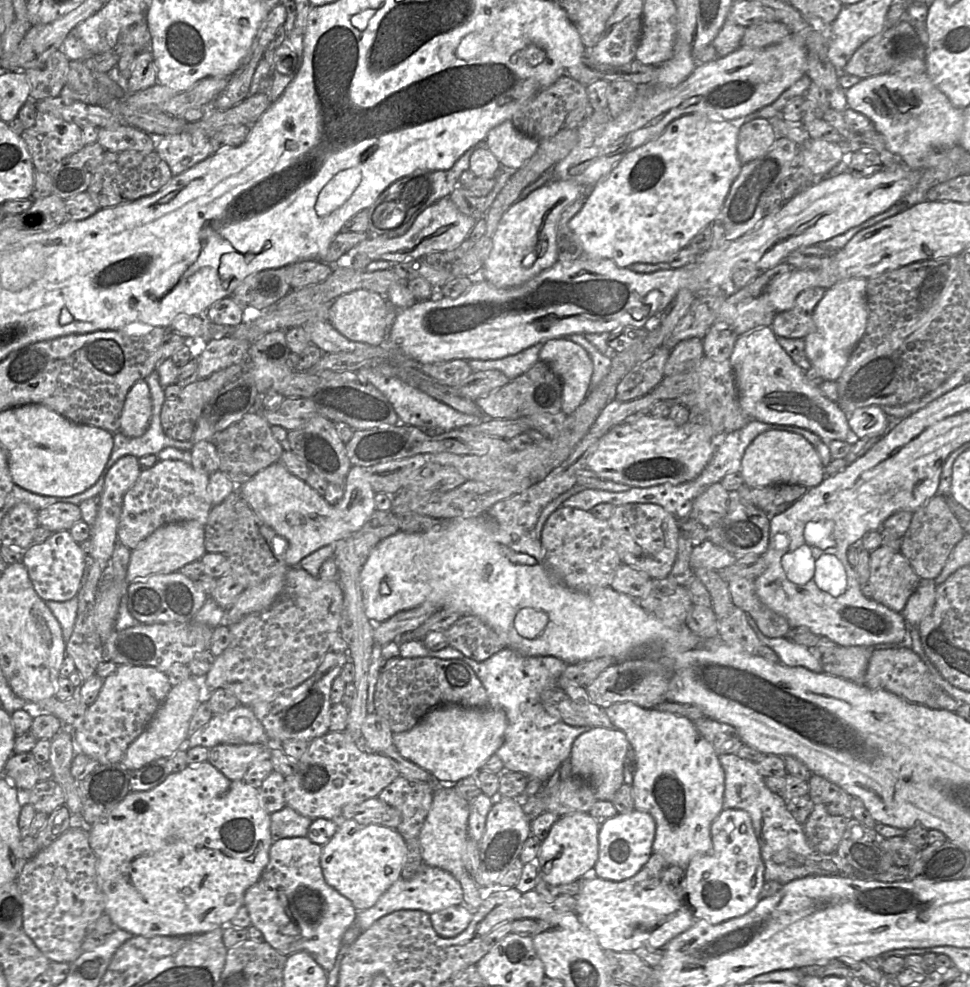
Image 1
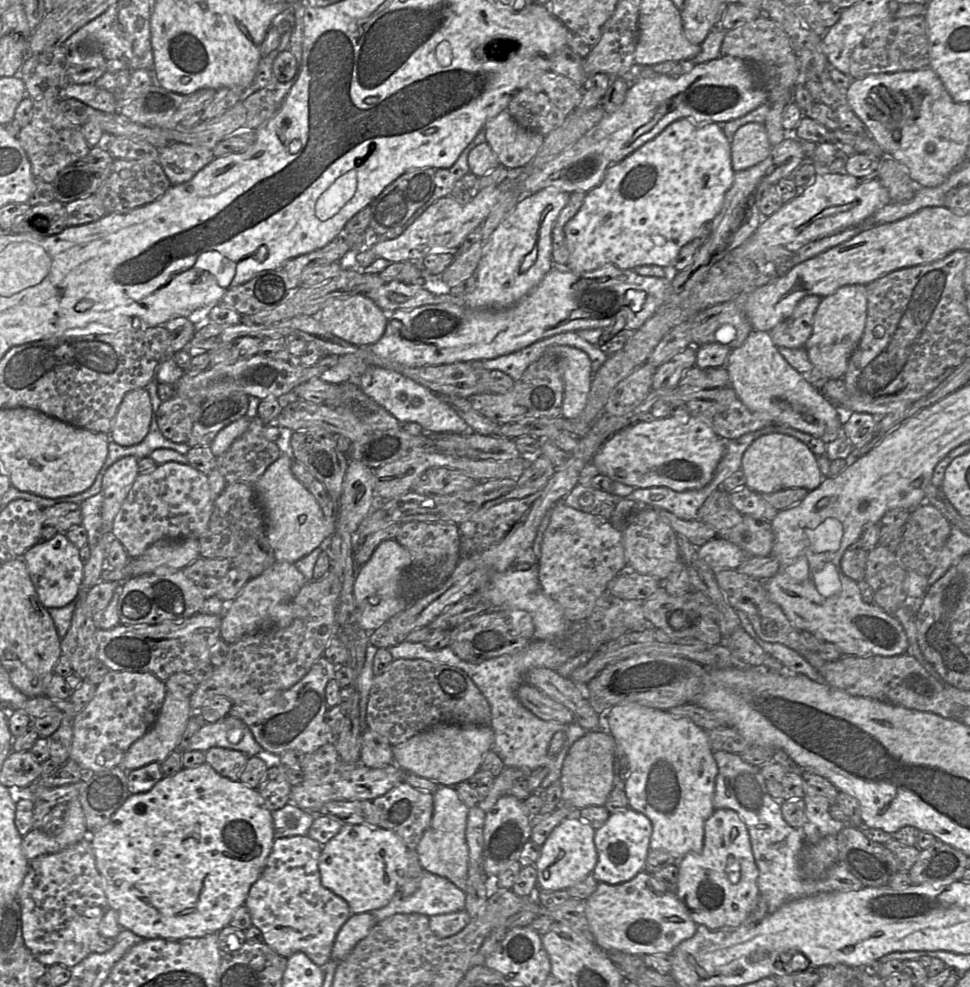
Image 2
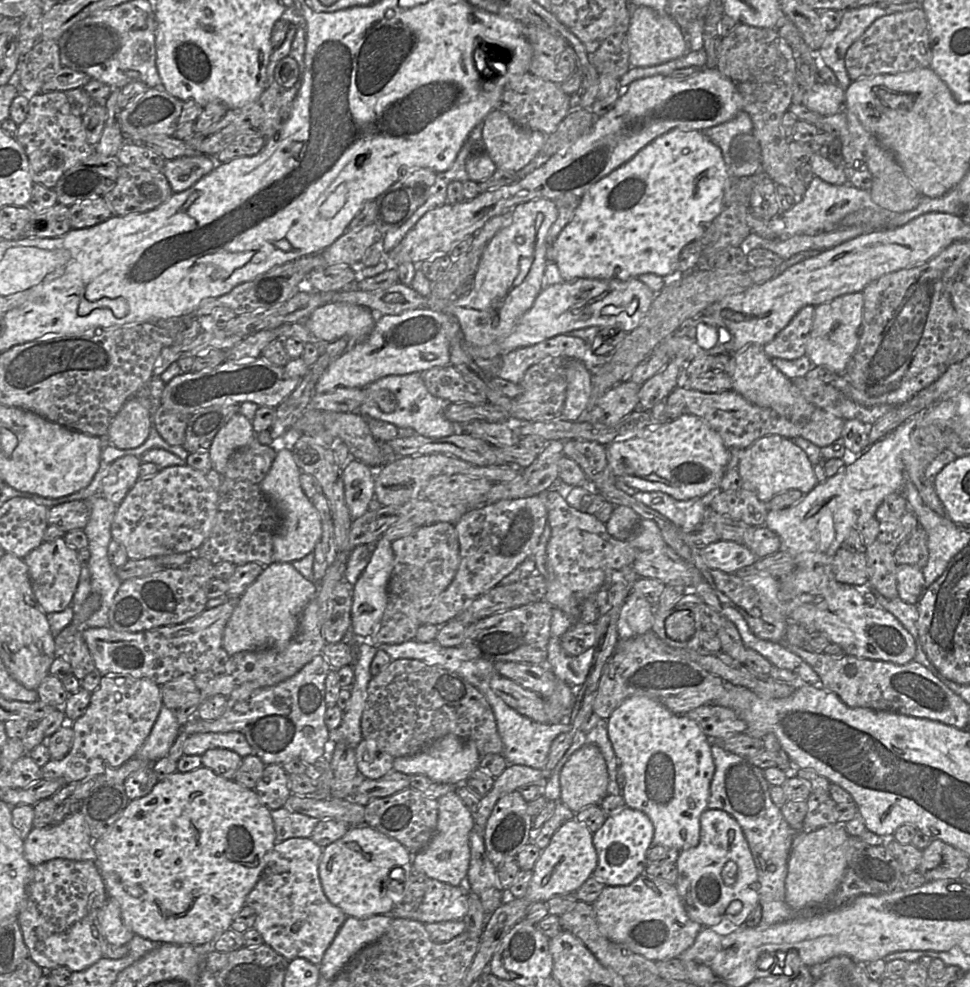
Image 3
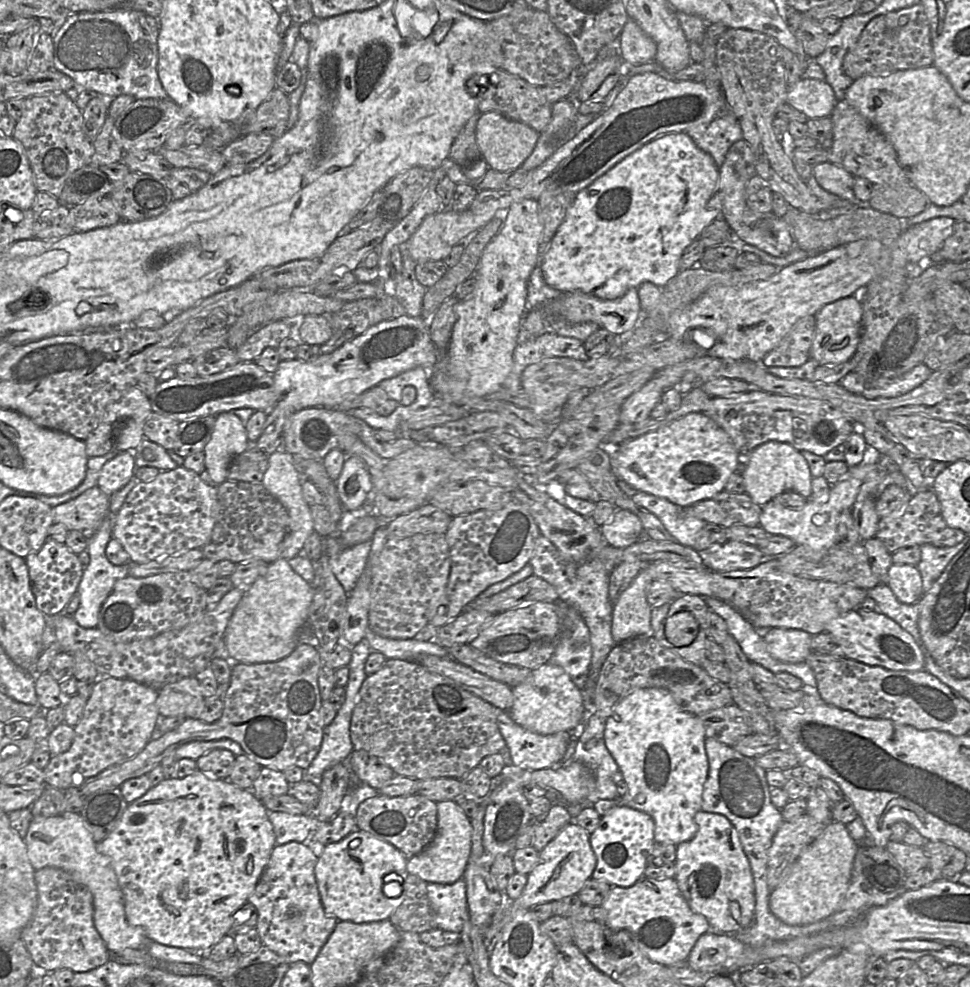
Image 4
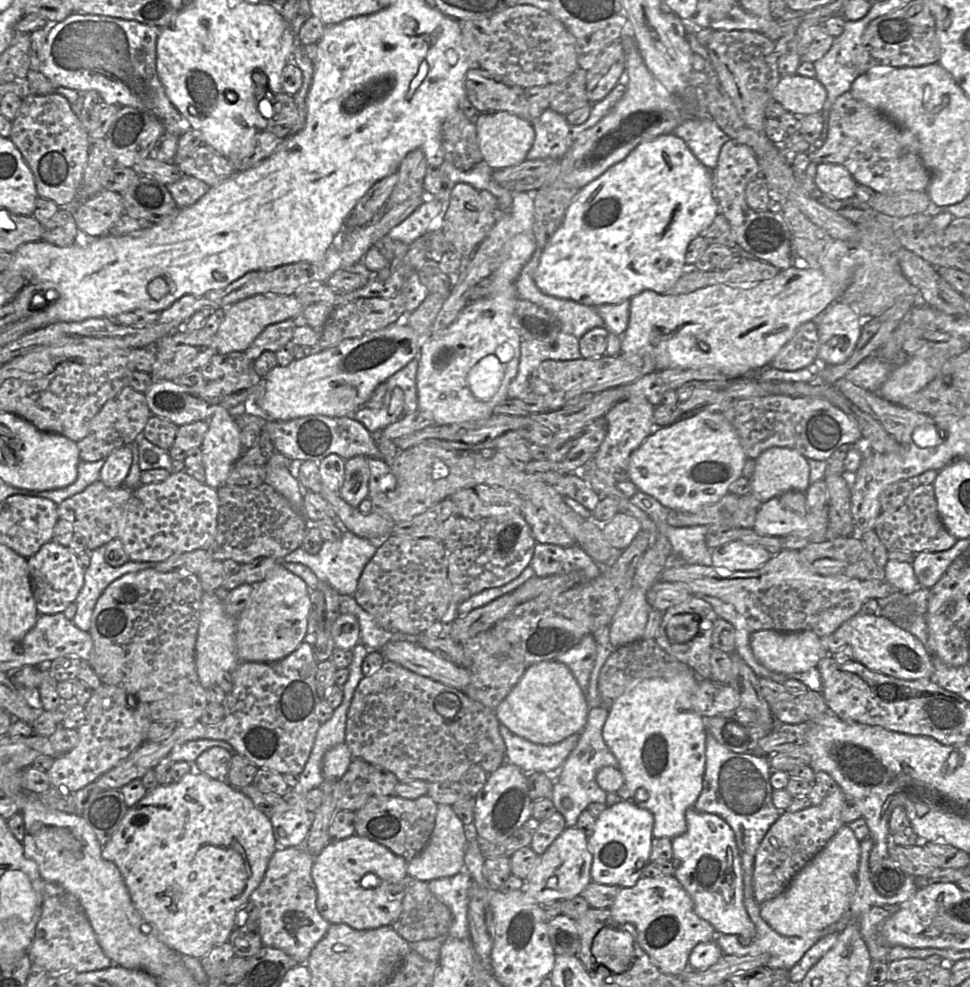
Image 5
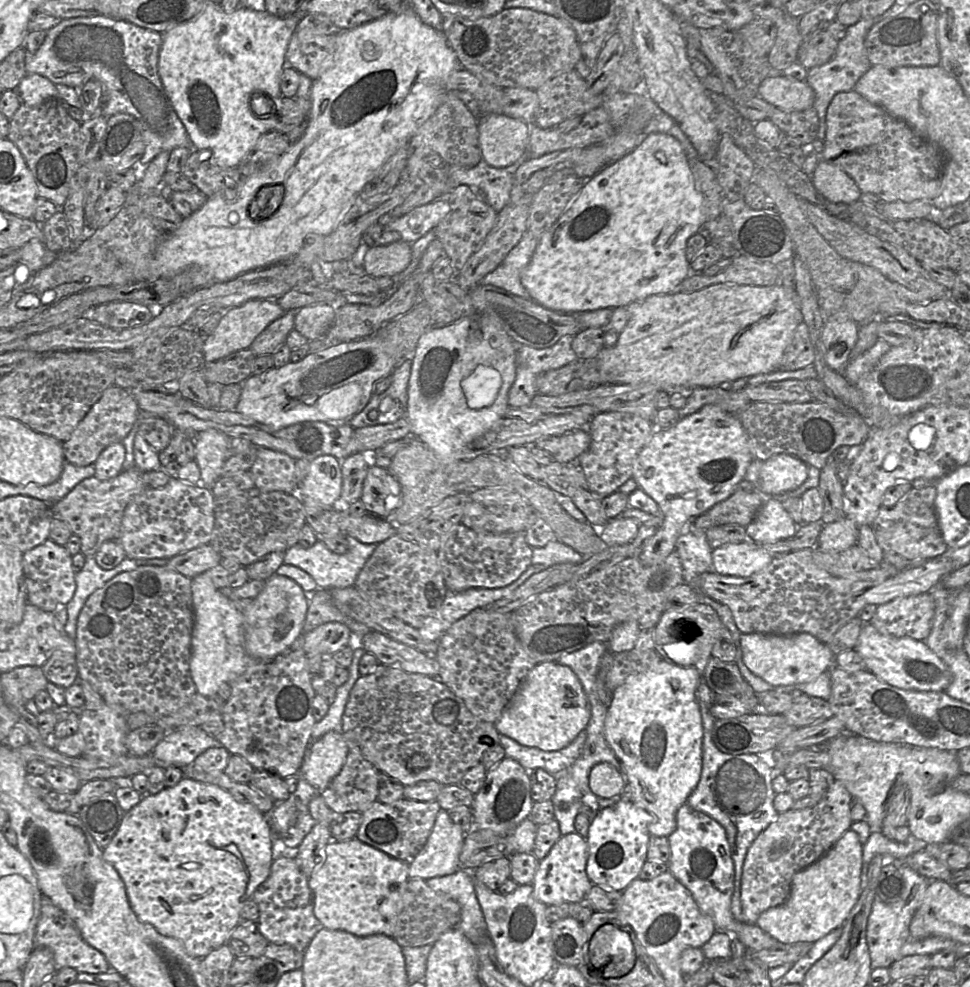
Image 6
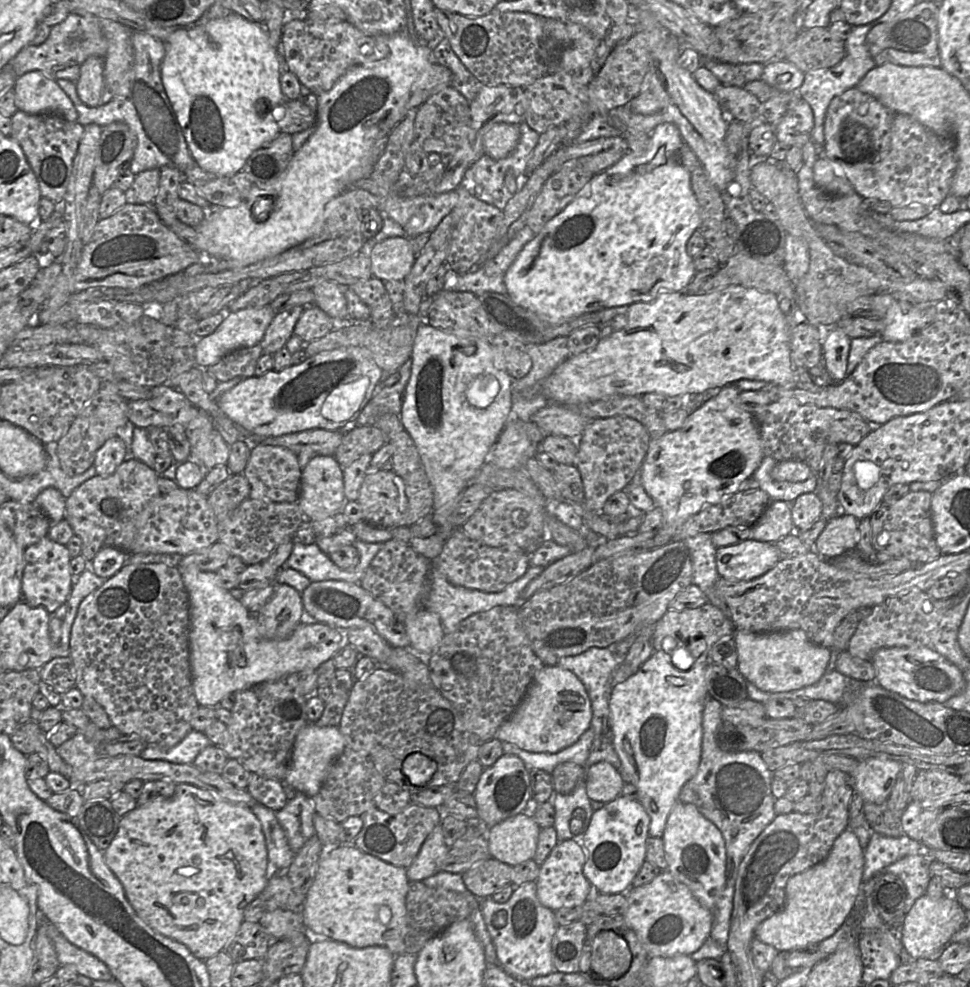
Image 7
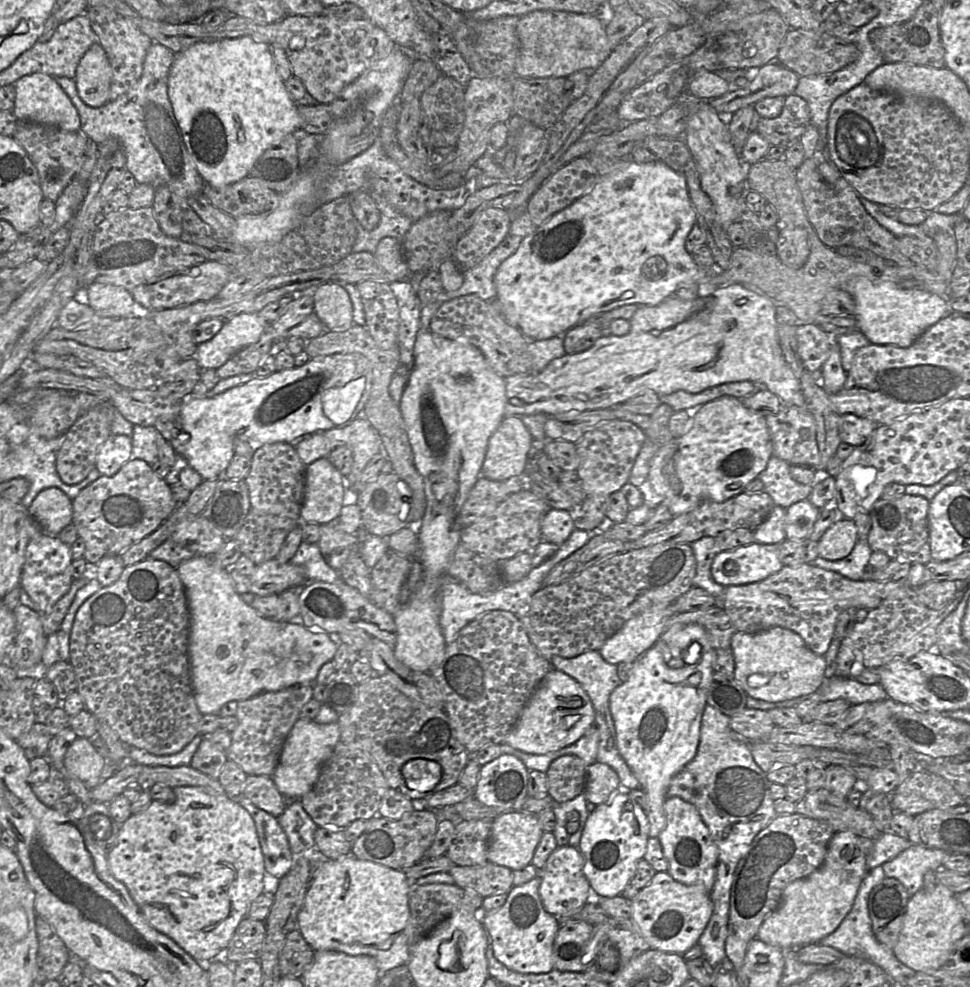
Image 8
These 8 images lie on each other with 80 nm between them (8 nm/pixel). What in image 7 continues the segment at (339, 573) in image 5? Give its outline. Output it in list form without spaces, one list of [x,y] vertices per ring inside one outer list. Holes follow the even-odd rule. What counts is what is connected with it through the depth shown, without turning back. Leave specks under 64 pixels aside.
[[[356,539],[353,546],[359,553],[359,562],[353,569],[343,570],[315,542],[305,545],[299,541],[294,541],[286,566],[302,573],[311,582],[333,580],[359,583],[370,562],[383,544]]]

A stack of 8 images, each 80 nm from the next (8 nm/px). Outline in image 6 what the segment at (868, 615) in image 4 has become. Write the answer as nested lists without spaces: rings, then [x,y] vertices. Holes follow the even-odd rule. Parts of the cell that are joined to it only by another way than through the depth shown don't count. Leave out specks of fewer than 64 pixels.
[[[869,622],[862,625],[855,649],[862,657],[867,670],[880,680],[900,689],[945,692],[952,681],[947,665],[924,641],[885,635]]]

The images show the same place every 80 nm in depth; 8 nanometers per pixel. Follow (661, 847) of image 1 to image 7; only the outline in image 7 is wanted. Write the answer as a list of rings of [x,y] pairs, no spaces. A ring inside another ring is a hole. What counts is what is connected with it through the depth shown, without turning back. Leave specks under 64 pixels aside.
[[[677,645],[672,650],[667,648],[667,653],[663,650],[655,651],[650,657],[640,666],[640,668],[625,681],[616,684],[610,695],[610,718],[612,728],[612,740],[614,749],[621,760],[624,769],[628,773],[630,780],[634,786],[638,789],[639,798],[638,801],[643,805],[649,818],[649,836],[662,837],[666,822],[671,809],[674,804],[679,800],[679,793],[683,785],[690,780],[697,772],[700,758],[701,758],[701,744],[702,744],[702,714],[705,706],[706,699],[708,697],[707,684],[706,684],[706,667],[707,663],[694,662],[690,669],[679,670],[673,666],[671,662],[671,653],[676,648],[681,646]]]

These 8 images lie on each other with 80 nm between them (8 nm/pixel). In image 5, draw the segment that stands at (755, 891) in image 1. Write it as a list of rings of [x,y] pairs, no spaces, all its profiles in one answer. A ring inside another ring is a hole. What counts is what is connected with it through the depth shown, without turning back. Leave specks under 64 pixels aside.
[[[693,807],[686,810],[685,819],[686,832],[671,838],[673,876],[692,898],[695,912],[716,931],[753,940],[756,928],[744,906],[742,862],[732,828],[720,816]]]

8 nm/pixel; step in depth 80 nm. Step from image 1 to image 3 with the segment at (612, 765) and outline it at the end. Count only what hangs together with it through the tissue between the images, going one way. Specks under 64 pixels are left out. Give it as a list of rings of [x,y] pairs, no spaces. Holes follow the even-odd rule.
[[[584,744],[575,751],[560,772],[560,802],[574,813],[590,805],[599,805],[608,795],[609,782],[607,766],[600,749],[594,744]]]

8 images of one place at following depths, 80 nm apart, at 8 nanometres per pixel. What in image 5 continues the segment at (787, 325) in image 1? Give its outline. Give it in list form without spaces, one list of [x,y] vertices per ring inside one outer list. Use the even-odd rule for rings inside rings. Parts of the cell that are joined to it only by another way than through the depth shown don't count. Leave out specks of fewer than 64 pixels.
[[[814,320],[798,327],[793,337],[780,349],[768,366],[796,371],[805,368],[818,358],[819,339]]]

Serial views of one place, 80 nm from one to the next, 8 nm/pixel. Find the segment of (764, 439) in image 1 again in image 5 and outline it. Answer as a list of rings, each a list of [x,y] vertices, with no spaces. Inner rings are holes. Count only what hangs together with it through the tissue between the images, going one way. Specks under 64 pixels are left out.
[[[771,447],[755,459],[754,472],[749,481],[751,493],[762,503],[787,492],[805,493],[810,486],[809,465],[807,459],[796,450],[785,447]]]

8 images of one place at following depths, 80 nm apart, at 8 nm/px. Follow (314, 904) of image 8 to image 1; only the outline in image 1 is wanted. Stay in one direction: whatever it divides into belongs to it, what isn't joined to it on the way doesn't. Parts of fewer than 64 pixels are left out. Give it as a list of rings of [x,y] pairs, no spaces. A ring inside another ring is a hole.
[[[341,819],[332,838],[322,846],[320,864],[325,881],[341,895],[348,898],[357,911],[372,907],[382,894],[401,876],[407,854],[407,842],[395,829],[368,824],[353,819]]]

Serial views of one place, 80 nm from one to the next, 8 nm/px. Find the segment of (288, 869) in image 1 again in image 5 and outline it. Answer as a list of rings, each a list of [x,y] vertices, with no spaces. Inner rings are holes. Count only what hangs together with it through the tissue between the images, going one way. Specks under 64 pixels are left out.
[[[305,846],[276,850],[269,862],[263,880],[249,896],[249,900],[259,911],[258,925],[263,946],[280,949],[293,957],[299,964],[306,963],[311,951],[324,937],[331,925],[317,910],[317,892],[311,874],[314,861],[315,856],[311,855]]]

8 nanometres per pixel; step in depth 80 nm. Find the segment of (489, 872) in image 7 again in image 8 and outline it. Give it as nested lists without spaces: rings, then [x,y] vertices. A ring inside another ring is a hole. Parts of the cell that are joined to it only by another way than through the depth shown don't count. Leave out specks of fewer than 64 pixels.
[[[489,861],[481,866],[454,866],[449,874],[457,886],[472,889],[483,899],[508,893],[514,886],[513,870]]]

